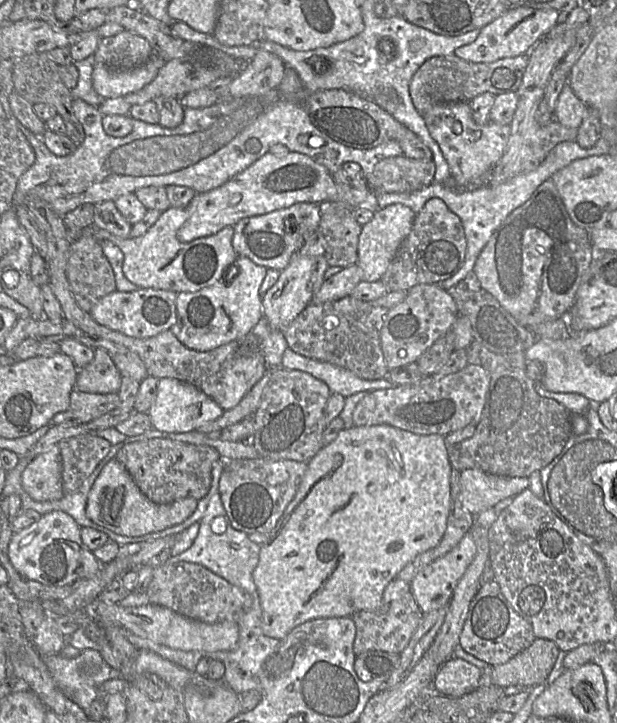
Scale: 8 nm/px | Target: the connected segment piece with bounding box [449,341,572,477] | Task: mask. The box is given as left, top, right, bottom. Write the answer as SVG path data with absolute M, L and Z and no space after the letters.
M473 341L467 348L469 364L480 365L490 374L490 386L482 417L474 435L459 444L450 446L449 459L452 468L460 471L480 469L488 474L507 477L529 477L534 471L548 466L563 450L571 433L571 413L558 401L540 396L534 386L535 382L527 374L525 352L500 355L491 352L482 344Z

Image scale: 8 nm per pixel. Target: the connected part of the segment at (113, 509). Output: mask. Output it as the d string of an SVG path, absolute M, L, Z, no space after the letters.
M114 457L105 464L89 491L85 513L95 524L103 526L116 534L136 537L159 532L182 523L194 513L197 503L198 500L193 498L183 498L165 505L153 503L140 491L122 463Z

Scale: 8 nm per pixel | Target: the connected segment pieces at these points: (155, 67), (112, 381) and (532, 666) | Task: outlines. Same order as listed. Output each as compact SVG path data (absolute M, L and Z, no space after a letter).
M153 54L144 64L131 69L112 69L94 64L92 85L103 98L117 98L136 92L149 84L166 61Z
M94 349L93 360L78 369L74 388L89 393L117 393L121 385L121 374L108 352Z
M535 638L533 643L504 664L492 667L491 681L502 688L530 689L543 684L560 649L554 641Z

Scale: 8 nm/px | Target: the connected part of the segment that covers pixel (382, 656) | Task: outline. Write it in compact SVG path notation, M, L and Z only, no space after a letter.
M369 650L355 658L354 669L360 680L369 682L376 678L386 681L400 663L400 654Z

